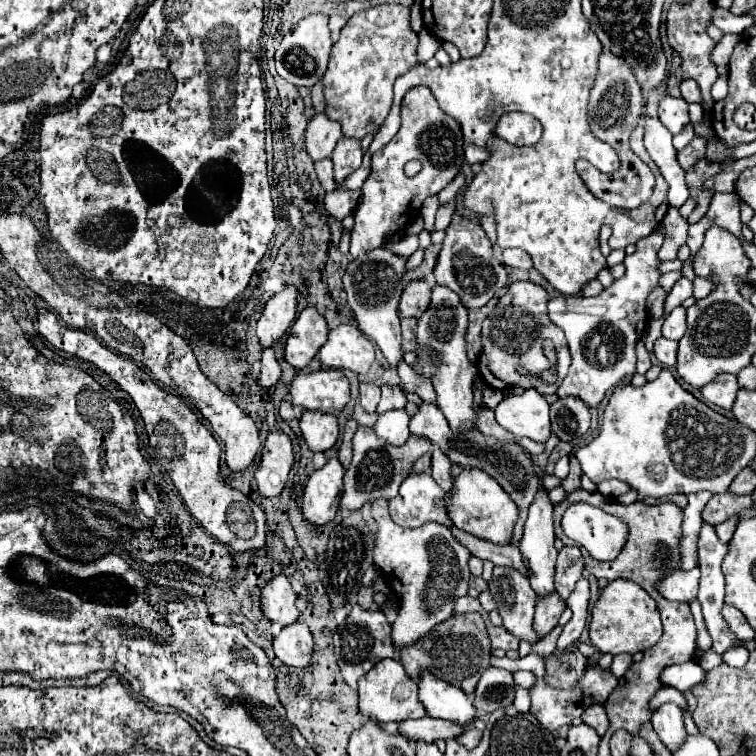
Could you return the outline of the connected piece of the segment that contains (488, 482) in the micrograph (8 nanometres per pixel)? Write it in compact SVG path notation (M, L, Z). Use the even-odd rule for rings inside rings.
M463 469L455 477L451 499L447 503L447 513L449 513L449 519L459 529L479 539L493 541L497 545L507 545L511 541L513 525L517 523L517 505L513 505L511 497L503 491L503 487L481 469Z

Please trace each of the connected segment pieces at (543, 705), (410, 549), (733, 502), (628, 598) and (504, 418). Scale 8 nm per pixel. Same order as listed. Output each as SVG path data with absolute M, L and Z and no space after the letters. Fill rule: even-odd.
M494 655L490 657L490 665L494 667L504 668L511 673L518 670L531 671L535 675L535 685L533 689L529 691L531 695L531 701L533 701L533 707L531 707L531 713L539 719L539 723L549 729L549 731L557 731L561 725L571 725L571 721L575 717L581 717L581 713L595 705L595 703L605 703L607 697L613 693L613 689L619 685L619 679L611 673L611 671L605 671L601 669L599 665L595 667L587 667L583 679L577 681L577 685L573 689L557 689L557 687L549 687L545 683L545 663L543 663L543 657L539 655L527 655L523 659L517 659L517 661L511 661L508 657L498 658Z
M377 499L373 503L373 519L377 521L377 543L373 551L373 561L381 569L383 579L389 583L391 591L399 597L399 617L393 623L393 643L397 649L403 645L415 643L419 637L429 633L437 623L449 619L453 615L453 605L459 597L467 595L469 589L469 567L467 561L471 559L471 553L451 535L451 531L439 523L425 523L425 527L417 529L403 529L393 523L389 515L389 501Z
M721 493L713 495L709 503L705 505L701 517L709 525L719 525L727 521L731 515L743 515L753 507L751 495L733 495L733 493Z
M615 579L601 591L597 603L593 605L591 623L589 623L591 645L599 653L635 655L637 651L643 651L643 649L649 649L651 645L655 645L661 639L661 635L663 635L663 629L661 629L657 605L649 597L649 593L645 593L635 581Z
M527 389L523 395L505 397L495 409L497 423L519 437L545 443L551 435L549 403L535 389Z

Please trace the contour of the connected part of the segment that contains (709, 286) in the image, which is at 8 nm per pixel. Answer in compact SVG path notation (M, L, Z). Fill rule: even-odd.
M695 277L693 279L693 297L695 299L703 299L713 291L713 281L711 279L703 279L703 277Z

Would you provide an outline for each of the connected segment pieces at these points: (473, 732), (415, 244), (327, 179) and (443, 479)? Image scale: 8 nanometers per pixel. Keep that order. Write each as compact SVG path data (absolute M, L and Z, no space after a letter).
M469 727L469 729L467 729L467 731L457 739L457 743L465 745L467 749L477 747L477 745L479 745L479 741L477 741L477 729L475 729L475 727Z
M405 235L403 241L391 243L389 249L391 249L393 253L397 253L397 255L409 257L409 255L413 255L413 253L419 249L419 239L417 239L417 235Z
M331 159L317 161L315 163L315 171L317 171L317 177L319 177L321 185L325 187L325 191L333 191L337 187L335 179L333 179L333 163L331 163Z
M435 449L435 451L433 451L431 475L433 475L433 479L435 479L443 489L447 489L449 479L451 479L451 461L449 461L449 457L447 457L441 449Z

